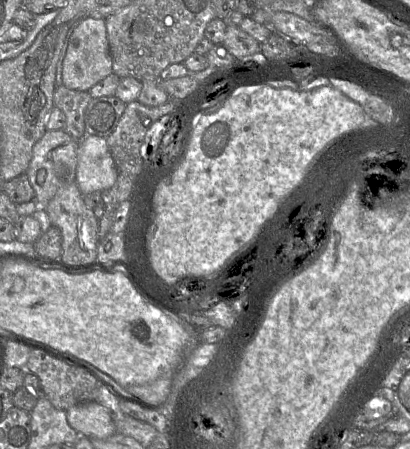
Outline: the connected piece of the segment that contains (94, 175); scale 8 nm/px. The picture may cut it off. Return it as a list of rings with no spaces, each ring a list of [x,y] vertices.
[[[85,135],[79,141],[76,184],[82,195],[110,190],[118,177],[118,170],[107,139]]]

